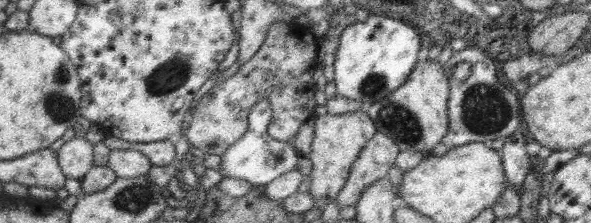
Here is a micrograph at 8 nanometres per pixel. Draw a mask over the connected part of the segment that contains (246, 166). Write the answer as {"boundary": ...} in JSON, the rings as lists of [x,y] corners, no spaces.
{"boundary":[[[263,97],[252,107],[248,115],[248,130],[229,150],[222,154],[219,172],[222,178],[246,180],[253,185],[266,185],[278,176],[297,168],[301,159],[294,142],[276,141],[268,134],[273,109],[268,98]]]}

